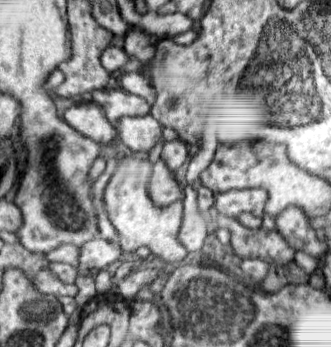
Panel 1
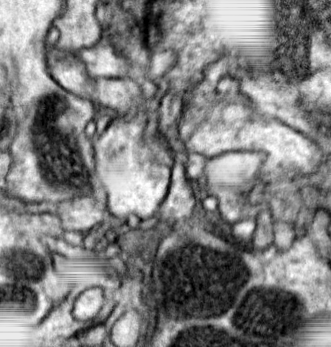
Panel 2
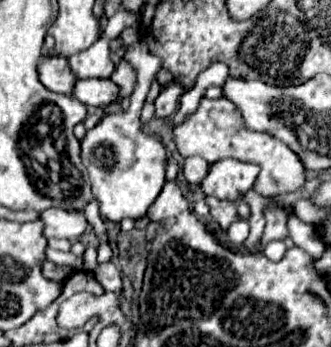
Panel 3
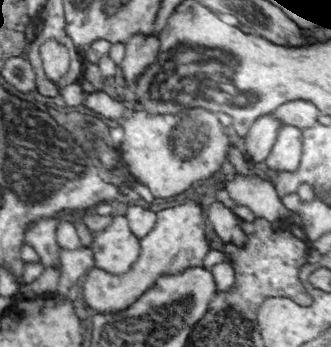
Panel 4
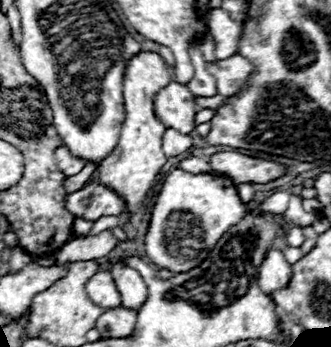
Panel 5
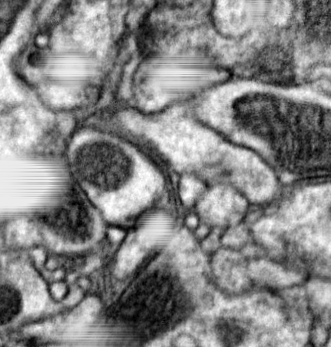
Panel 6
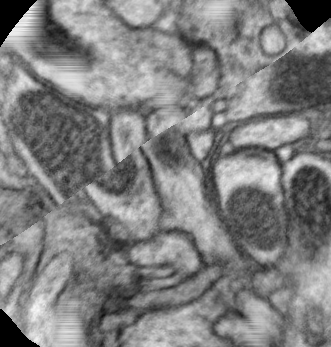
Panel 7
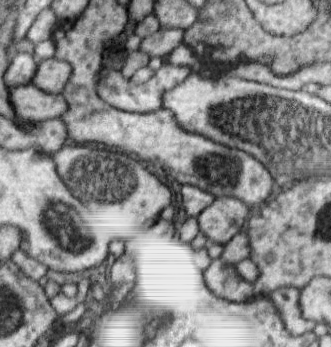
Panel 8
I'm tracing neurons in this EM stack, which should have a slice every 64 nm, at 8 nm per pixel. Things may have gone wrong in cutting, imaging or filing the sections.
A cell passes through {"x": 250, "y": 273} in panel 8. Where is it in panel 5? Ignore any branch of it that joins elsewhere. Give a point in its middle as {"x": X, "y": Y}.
{"x": 224, "y": 31}

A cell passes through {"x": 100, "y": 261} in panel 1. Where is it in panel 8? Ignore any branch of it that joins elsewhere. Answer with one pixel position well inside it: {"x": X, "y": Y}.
{"x": 1, "y": 244}

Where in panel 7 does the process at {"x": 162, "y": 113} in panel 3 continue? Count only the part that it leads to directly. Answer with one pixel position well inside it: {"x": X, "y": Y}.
{"x": 174, "y": 248}

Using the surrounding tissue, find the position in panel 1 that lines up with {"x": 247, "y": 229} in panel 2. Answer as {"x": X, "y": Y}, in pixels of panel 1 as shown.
{"x": 257, "y": 266}

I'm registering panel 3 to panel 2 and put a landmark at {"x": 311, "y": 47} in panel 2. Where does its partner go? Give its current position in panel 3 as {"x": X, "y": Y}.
{"x": 306, "y": 56}

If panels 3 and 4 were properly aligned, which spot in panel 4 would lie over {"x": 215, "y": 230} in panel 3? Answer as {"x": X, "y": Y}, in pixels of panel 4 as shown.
{"x": 78, "y": 210}

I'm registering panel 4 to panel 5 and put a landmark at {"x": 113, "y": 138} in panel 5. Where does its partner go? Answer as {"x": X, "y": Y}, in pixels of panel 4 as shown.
{"x": 180, "y": 266}

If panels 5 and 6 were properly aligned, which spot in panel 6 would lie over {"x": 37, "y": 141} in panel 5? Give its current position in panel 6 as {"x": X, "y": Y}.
{"x": 243, "y": 59}

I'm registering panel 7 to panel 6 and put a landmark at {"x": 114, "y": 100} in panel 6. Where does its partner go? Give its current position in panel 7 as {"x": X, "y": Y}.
{"x": 207, "y": 265}

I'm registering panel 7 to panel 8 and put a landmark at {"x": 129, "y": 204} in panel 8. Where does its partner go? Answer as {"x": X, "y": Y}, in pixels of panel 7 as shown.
{"x": 251, "y": 176}

